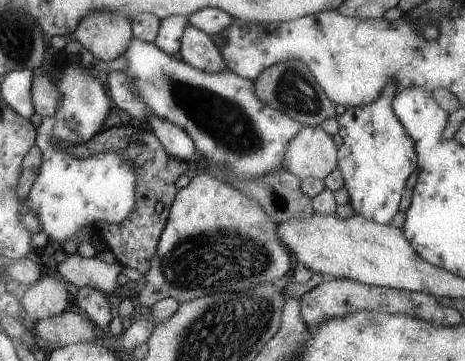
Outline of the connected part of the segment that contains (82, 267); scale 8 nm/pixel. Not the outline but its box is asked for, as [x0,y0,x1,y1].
[56,234,122,296]

